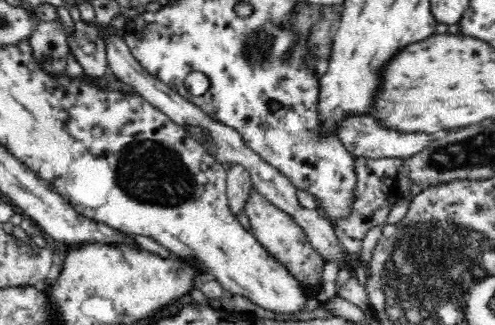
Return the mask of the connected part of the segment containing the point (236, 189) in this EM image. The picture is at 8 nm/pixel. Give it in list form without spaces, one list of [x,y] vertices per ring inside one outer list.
[[[232,164],[226,177],[226,196],[230,210],[235,216],[245,209],[248,197],[254,188],[248,171],[239,164]]]

